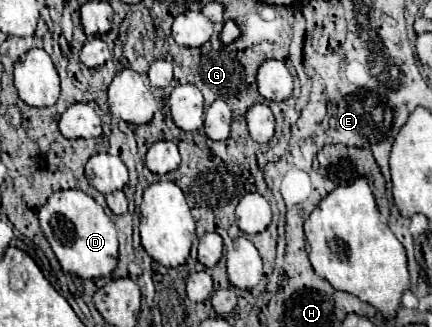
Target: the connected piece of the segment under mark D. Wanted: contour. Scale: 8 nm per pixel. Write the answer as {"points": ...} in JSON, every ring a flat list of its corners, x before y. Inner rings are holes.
{"points":[[80,189,54,191,38,213,44,237,50,243,62,269,82,279,108,277,118,259,118,231,104,209]]}

